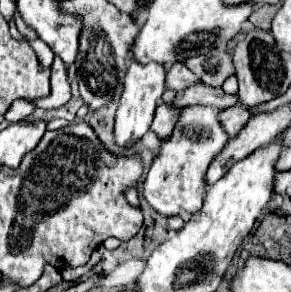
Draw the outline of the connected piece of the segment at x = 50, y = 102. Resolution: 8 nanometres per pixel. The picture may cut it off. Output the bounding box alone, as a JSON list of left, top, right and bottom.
[36,57,70,109]

